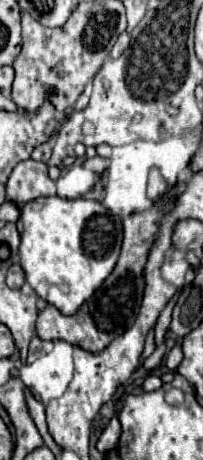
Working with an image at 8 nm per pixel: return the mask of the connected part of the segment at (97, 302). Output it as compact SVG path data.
M159 197L153 201L153 207L125 217L123 219L125 237L123 237L123 249L121 249L119 261L117 261L113 273L101 285L101 289L97 289L97 295L91 301L87 301L73 317L65 317L55 306L47 305L39 313L36 321L37 337L47 339L47 341L61 339L75 347L81 347L83 351L101 353L115 337L123 335L135 323L135 317L139 313L139 307L143 301L143 289L145 289L143 269L149 259L151 247L155 243L155 237L159 231L159 221L171 209L173 209L173 203Z

